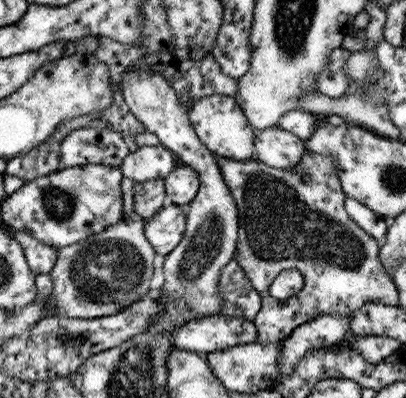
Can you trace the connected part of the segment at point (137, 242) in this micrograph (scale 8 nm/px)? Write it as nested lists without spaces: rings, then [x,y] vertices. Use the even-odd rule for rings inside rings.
[[[137,213],[123,216],[101,232],[56,249],[56,260],[48,272],[52,280],[50,296],[55,317],[92,319],[111,316],[137,302],[149,290],[156,252],[144,236],[144,221]]]

